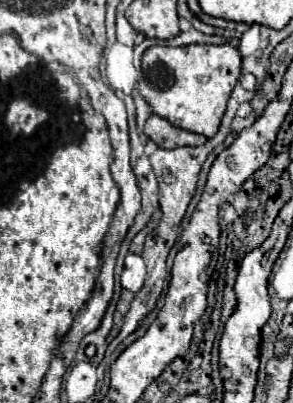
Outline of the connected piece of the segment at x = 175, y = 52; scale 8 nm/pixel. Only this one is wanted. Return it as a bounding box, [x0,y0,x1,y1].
[138,45,242,137]

